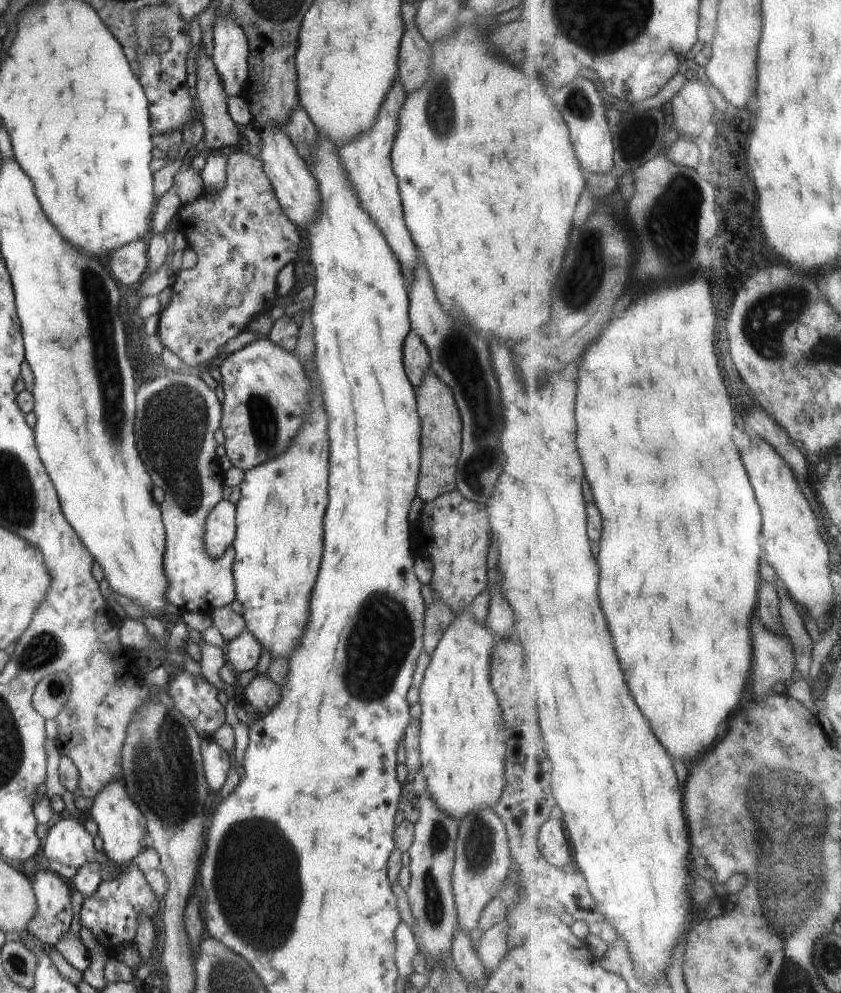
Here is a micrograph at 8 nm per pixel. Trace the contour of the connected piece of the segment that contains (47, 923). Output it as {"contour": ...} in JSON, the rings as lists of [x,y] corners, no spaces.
{"contour":[[[40,870],[32,880],[36,896],[36,914],[28,922],[27,932],[40,942],[56,946],[58,940],[68,934],[74,912],[71,906],[71,890],[67,880],[51,870]]]}

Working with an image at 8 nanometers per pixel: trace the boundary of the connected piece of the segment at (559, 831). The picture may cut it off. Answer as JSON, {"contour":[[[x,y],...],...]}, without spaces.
{"contour":[[[559,815],[550,819],[542,827],[540,836],[540,848],[550,864],[564,868],[570,864],[570,860],[575,858],[572,840]]]}

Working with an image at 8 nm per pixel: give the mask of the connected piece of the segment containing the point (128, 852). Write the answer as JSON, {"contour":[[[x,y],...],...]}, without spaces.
{"contour":[[[110,782],[94,797],[92,807],[88,810],[98,828],[98,835],[103,841],[103,853],[117,865],[129,865],[150,847],[150,839],[144,815],[126,792],[123,782]]]}

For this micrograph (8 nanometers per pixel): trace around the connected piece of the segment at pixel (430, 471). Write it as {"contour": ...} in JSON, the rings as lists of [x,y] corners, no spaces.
{"contour":[[[430,371],[422,378],[422,384],[415,389],[415,393],[421,422],[420,474],[416,494],[424,502],[432,502],[456,488],[455,474],[462,444],[462,419],[452,389],[434,372]]]}

